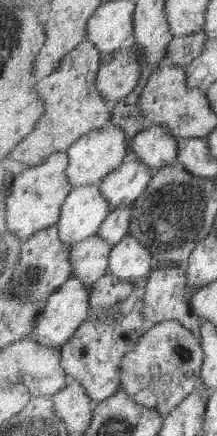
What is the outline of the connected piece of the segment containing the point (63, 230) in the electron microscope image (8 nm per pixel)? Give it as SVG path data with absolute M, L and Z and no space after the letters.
M101 183L73 187L57 222L62 241L73 246L97 235L110 211L110 202L103 194Z

